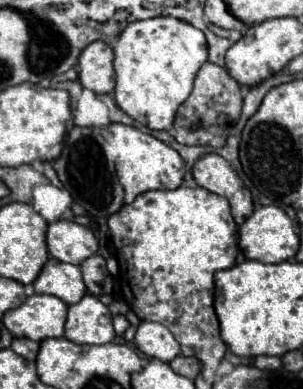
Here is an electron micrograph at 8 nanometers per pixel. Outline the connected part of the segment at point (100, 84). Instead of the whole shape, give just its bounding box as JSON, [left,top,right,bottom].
[80,40,114,94]

